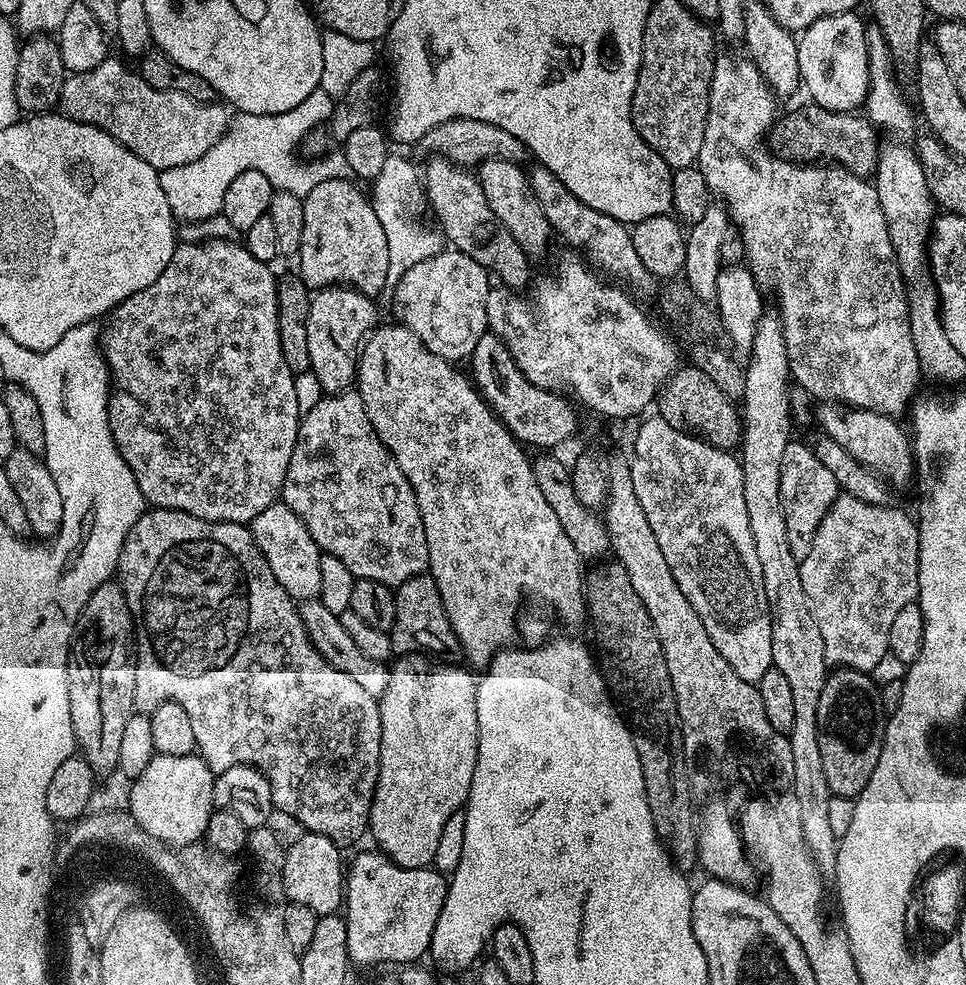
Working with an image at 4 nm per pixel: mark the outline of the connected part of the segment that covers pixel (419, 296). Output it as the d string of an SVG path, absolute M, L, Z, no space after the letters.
M441 250L426 262L410 266L395 281L396 308L404 327L414 330L431 352L444 360L467 361L478 338L488 331L486 298L490 291L489 273L474 258L455 250Z

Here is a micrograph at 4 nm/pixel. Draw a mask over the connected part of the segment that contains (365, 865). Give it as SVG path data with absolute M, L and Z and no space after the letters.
M371 851L358 853L346 872L348 959L353 965L411 965L431 949L434 926L448 893L448 880L431 867L403 868L383 852Z

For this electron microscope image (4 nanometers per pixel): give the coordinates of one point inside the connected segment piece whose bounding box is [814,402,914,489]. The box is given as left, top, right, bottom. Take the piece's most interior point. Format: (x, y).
(879, 441)

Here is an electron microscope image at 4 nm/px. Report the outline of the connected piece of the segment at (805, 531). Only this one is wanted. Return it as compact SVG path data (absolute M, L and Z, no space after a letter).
M793 440L786 446L782 458L782 477L779 486L782 498L782 510L786 517L786 528L790 538L790 550L794 558L802 561L814 542L814 534L825 517L826 511L840 495L840 487L834 474L830 473L816 455L815 449L799 440Z

